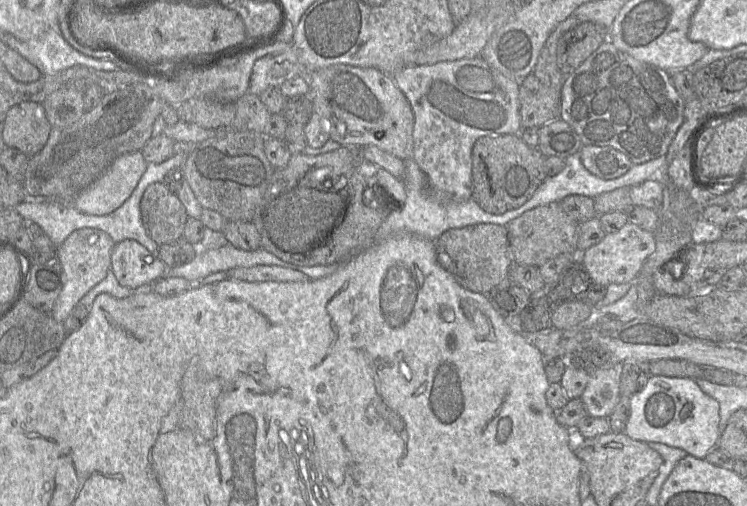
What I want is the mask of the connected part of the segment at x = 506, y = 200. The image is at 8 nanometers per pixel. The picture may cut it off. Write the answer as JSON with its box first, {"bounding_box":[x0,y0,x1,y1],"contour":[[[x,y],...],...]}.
{"bounding_box":[472,134,547,214],"contour":[[[520,134],[479,138],[472,149],[472,198],[486,212],[503,214],[526,203],[547,178],[545,157],[538,147],[530,147]]]}

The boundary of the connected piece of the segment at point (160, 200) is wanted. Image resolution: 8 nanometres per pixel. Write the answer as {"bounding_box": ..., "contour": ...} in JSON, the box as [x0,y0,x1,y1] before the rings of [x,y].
{"bounding_box":[140,182,188,246],"contour":[[[162,182],[152,183],[146,188],[140,212],[147,234],[159,246],[183,236],[188,218],[185,207]]]}

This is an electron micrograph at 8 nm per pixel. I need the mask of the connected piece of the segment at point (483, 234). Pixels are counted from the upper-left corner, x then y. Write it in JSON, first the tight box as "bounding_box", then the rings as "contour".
{"bounding_box":[435,223,512,294],"contour":[[[481,223],[443,232],[435,240],[439,264],[464,288],[487,294],[490,289],[508,277],[512,260],[509,254],[507,227],[493,223]]]}

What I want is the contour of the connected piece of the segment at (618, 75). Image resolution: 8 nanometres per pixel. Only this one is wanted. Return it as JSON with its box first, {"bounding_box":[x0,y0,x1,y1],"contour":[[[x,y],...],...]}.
{"bounding_box":[560,39,685,164],"contour":[[[609,39],[603,42],[572,74],[567,76],[562,90],[560,103],[560,119],[568,123],[578,134],[583,145],[612,147],[626,155],[633,164],[642,164],[660,156],[665,156],[675,137],[676,132],[684,120],[685,101],[676,91],[669,74],[652,64],[640,61],[630,54],[618,49]]]}

